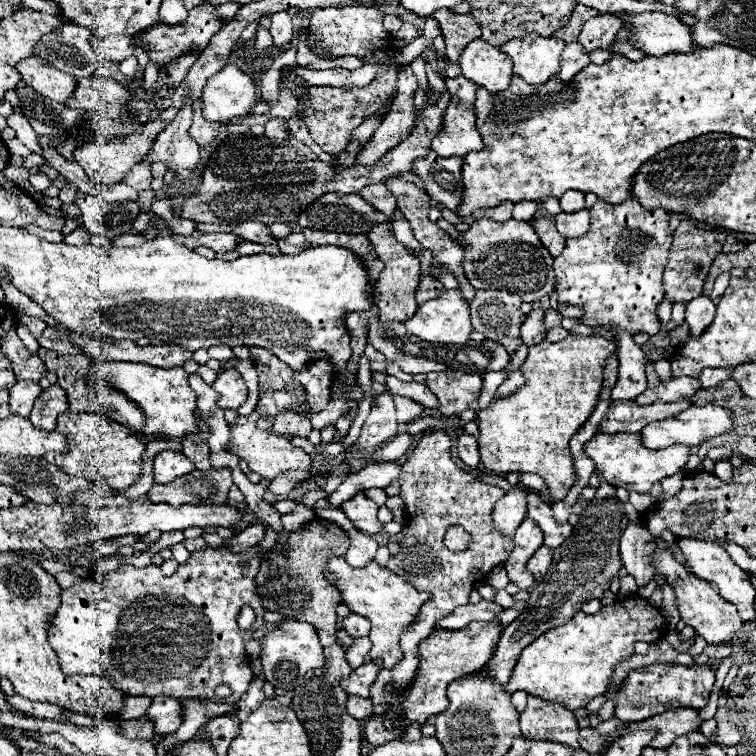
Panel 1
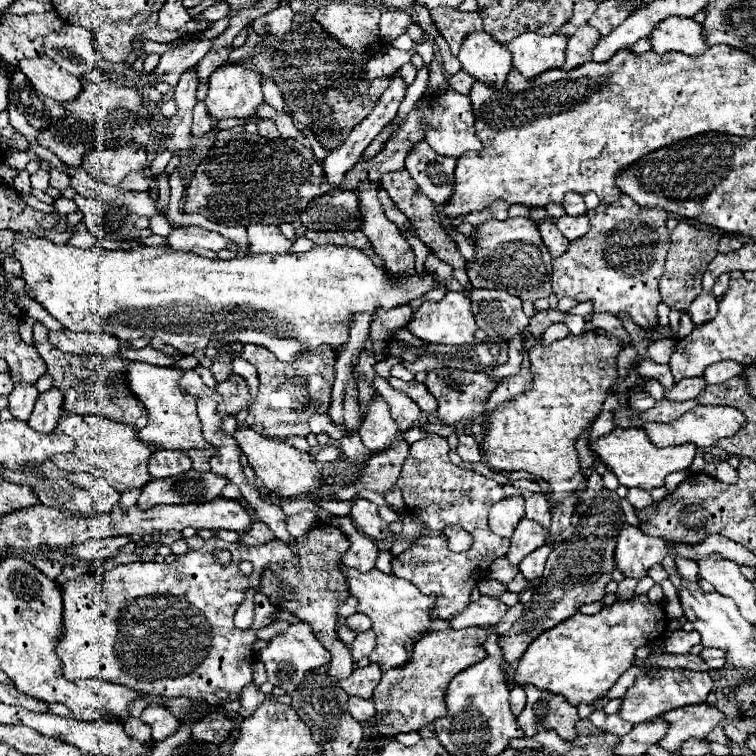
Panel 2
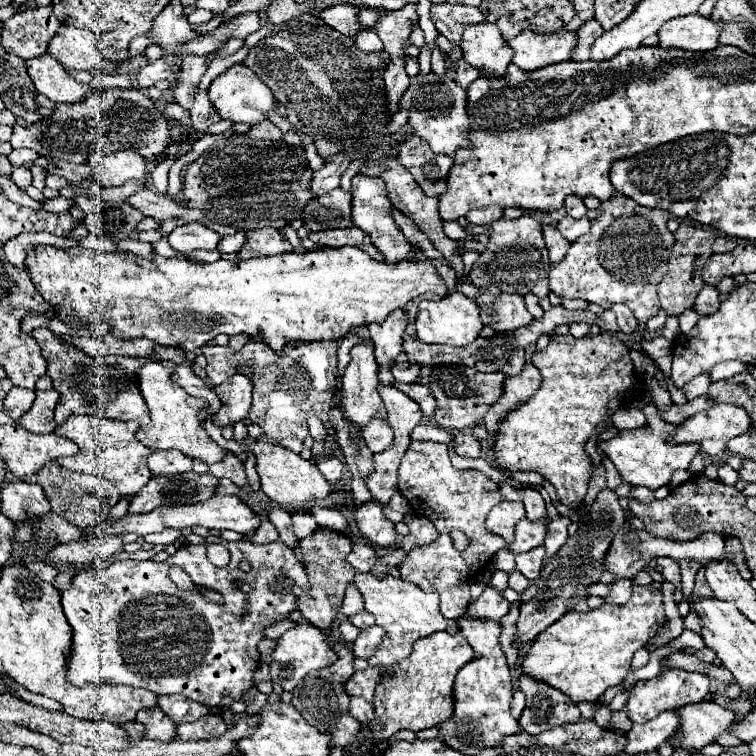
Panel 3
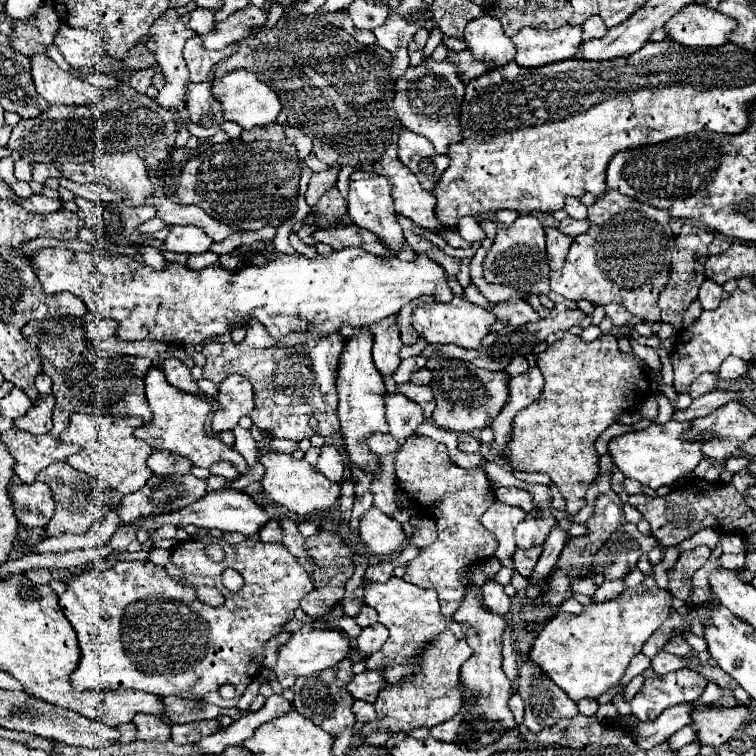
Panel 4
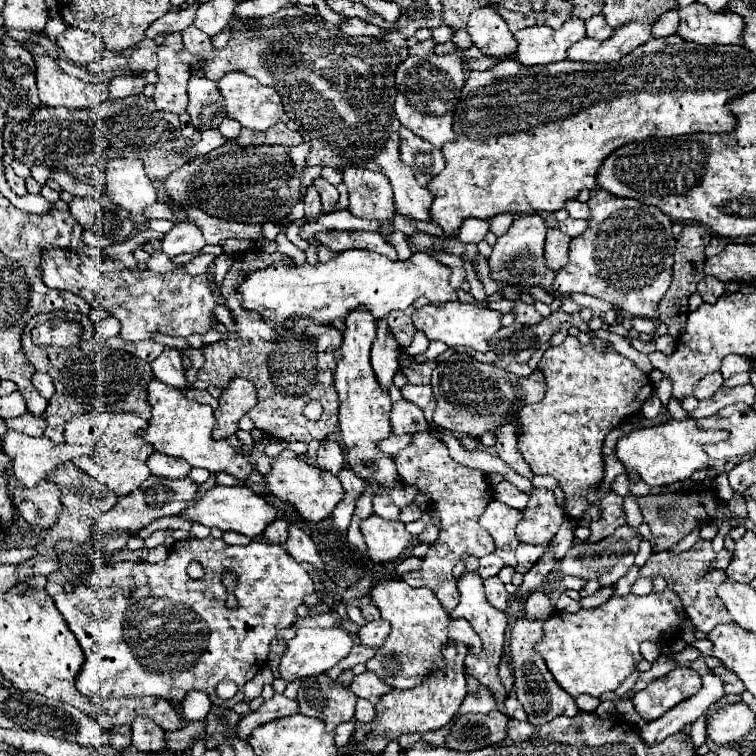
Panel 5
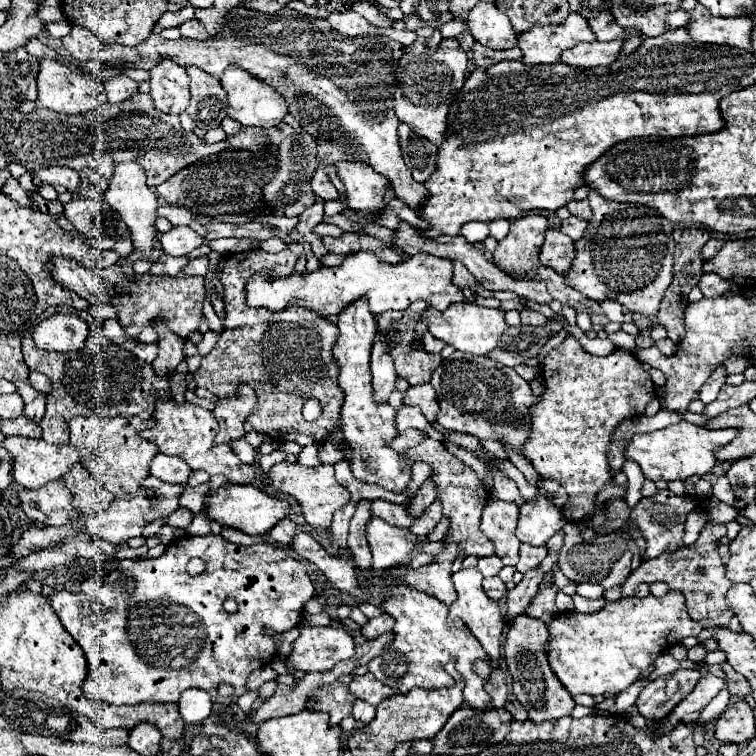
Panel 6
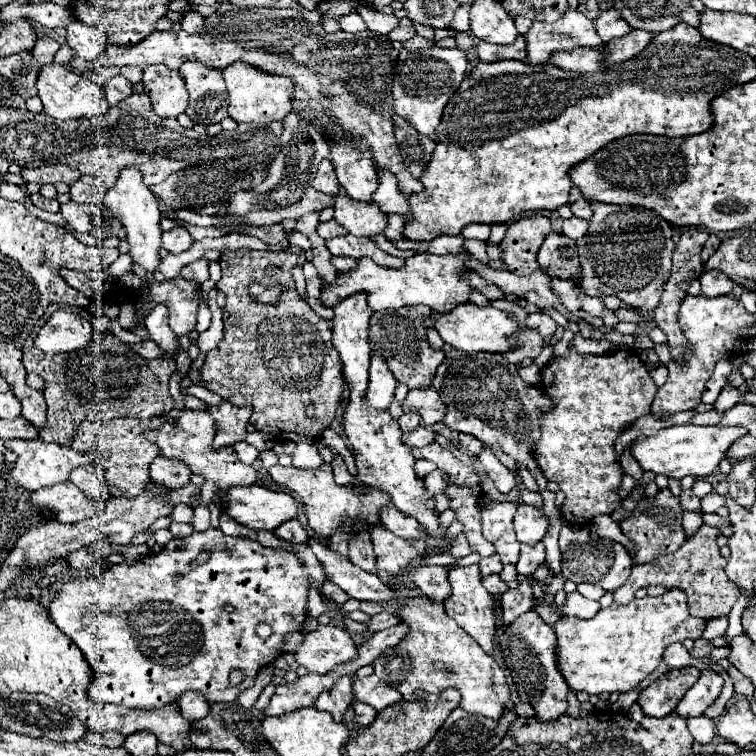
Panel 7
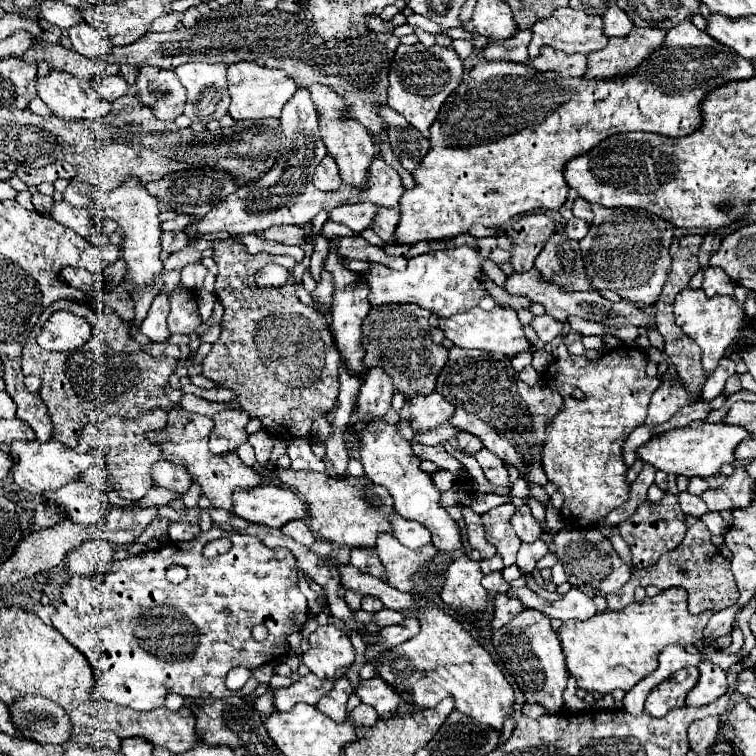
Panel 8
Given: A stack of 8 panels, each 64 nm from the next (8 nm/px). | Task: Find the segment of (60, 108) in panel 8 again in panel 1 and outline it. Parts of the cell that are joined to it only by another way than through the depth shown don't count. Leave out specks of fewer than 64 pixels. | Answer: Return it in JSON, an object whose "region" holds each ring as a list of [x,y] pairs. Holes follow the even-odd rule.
{"region":[[[38,56],[20,60],[18,72],[22,76],[22,82],[26,82],[32,90],[36,90],[44,98],[50,98],[56,102],[66,102],[76,88],[74,76],[60,72],[58,68],[46,64]]]}

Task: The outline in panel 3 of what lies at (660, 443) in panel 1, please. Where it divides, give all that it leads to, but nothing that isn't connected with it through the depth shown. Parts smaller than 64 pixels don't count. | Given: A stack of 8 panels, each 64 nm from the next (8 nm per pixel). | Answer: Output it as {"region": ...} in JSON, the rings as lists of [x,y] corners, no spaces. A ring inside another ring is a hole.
{"region":[[[714,404],[712,408],[698,412],[678,424],[668,442],[694,442],[706,454],[722,456],[726,454],[728,440],[744,434],[750,426],[752,420],[746,410],[734,404]],[[623,407],[612,416],[613,425],[619,429],[632,429],[648,426],[648,422],[641,410],[635,407]]]}

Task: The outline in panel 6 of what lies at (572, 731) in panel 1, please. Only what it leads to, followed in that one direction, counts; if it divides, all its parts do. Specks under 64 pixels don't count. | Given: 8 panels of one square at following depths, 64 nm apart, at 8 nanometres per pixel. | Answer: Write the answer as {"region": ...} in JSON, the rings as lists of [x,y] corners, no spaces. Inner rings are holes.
{"region":[[[526,614],[516,616],[510,624],[506,644],[504,644],[504,658],[508,664],[508,672],[512,676],[512,692],[516,700],[528,710],[532,722],[540,724],[546,720],[558,720],[562,716],[570,716],[572,708],[576,706],[572,696],[562,688],[560,680],[550,670],[546,658],[546,642],[548,642],[548,628],[542,620],[528,618]]]}

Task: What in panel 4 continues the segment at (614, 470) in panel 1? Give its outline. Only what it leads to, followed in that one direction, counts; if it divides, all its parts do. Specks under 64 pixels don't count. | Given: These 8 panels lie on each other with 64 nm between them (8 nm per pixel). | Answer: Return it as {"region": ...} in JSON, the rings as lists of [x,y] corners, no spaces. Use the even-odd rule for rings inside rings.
{"region":[[[670,420],[666,424],[650,424],[644,430],[630,430],[618,438],[612,438],[608,444],[608,452],[626,478],[638,480],[640,484],[658,490],[660,486],[672,484],[676,478],[690,474],[704,458],[700,450],[702,442],[686,442],[680,438],[686,430],[688,422]]]}

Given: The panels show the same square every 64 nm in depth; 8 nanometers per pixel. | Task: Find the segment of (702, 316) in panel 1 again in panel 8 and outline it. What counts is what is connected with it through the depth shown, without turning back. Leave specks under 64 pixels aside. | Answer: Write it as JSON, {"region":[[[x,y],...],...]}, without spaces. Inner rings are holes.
{"region":[[[706,268],[702,290],[706,292],[706,296],[718,296],[718,294],[732,296],[734,294],[734,282],[726,276],[726,272],[722,268]]]}

